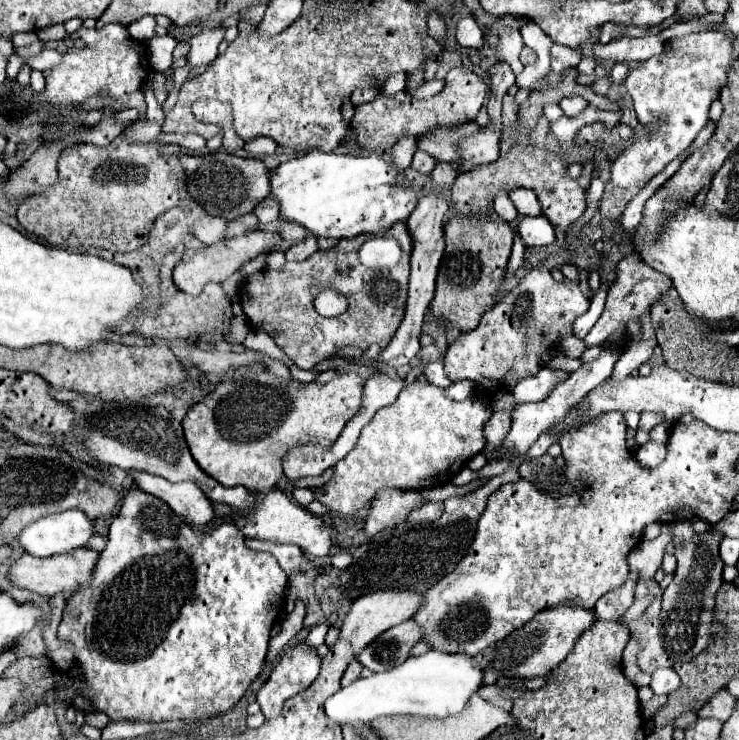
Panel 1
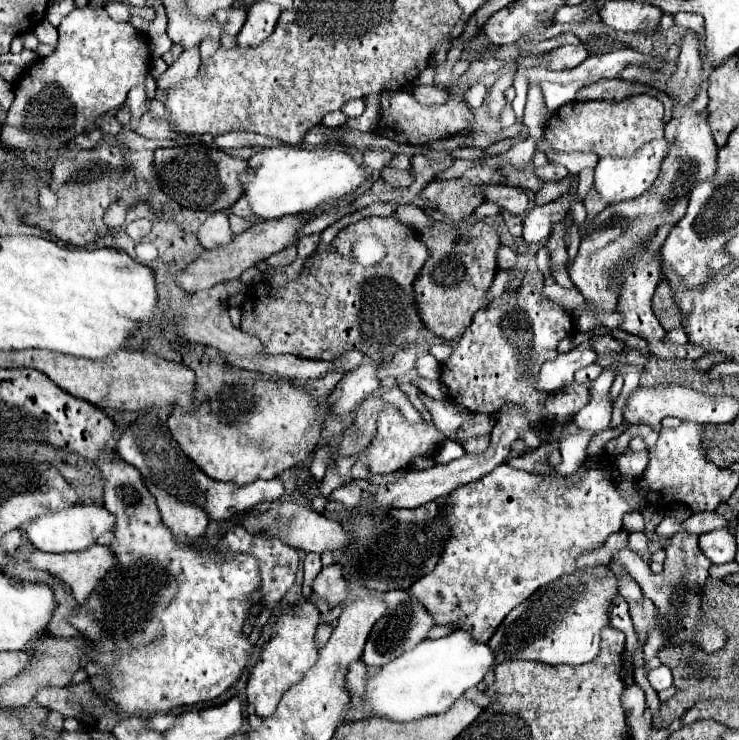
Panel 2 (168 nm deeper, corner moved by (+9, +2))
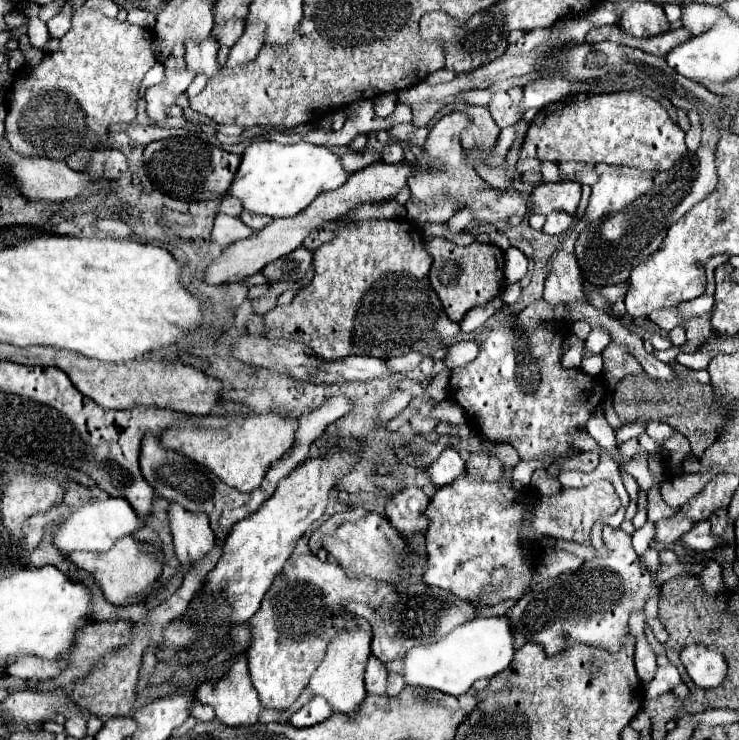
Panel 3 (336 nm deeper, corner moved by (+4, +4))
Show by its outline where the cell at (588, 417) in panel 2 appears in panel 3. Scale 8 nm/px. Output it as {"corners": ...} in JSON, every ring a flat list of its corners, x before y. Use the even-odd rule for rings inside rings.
{"corners":[[601,410,593,412,593,418,589,418,587,432,599,442,599,446,603,446,603,448,615,446,615,430,607,424,607,420,605,420]]}

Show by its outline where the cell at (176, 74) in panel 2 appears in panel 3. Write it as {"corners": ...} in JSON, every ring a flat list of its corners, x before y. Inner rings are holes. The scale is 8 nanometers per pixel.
{"corners":[[167,70,165,72,165,80,159,86,149,86,145,92,145,100,147,100,147,116,151,120,151,124,159,124,167,118,167,112,171,106,175,106,177,96,181,96,187,86,193,80,193,72,191,70]]}

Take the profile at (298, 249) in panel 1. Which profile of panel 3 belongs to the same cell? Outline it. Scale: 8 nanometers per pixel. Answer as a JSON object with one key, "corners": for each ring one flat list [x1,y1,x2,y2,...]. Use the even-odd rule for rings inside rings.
{"corners":[[299,246,291,254,267,264,261,272,267,276,269,282,295,282,305,276,313,260,313,252,305,246]]}

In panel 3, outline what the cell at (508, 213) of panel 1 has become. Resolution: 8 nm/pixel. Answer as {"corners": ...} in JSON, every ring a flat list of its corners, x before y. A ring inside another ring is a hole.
{"corners":[[457,210,455,214,453,214,453,218,449,218,449,222,445,222,445,226,447,226,447,230,451,232,451,234,461,234,461,232,465,232,467,230,467,226,469,226,469,222,473,220,473,214,471,214,471,210]]}

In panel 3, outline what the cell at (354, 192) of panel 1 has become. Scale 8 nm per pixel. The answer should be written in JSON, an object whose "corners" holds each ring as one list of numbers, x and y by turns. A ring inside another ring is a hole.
{"corners":[[253,142,241,156,239,170,229,186,229,194,239,198,243,208,271,218,295,216,307,208,321,192,335,190,347,180,349,172,343,170,339,156,309,142,279,144,279,142]]}

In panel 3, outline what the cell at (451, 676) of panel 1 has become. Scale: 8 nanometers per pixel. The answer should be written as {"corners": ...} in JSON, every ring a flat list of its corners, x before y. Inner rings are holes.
{"corners":[[491,616,491,618,473,618,467,624,455,628,441,640,425,646,415,646,405,656,405,684,423,686,441,690,445,694,461,696,471,684,479,678,493,678,495,674,509,668,515,654,515,640,511,632,511,624,507,616]]}

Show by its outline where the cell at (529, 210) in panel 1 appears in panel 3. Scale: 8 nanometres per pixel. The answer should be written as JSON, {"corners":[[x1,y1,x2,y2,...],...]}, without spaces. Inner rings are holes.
{"corners":[[463,112,445,114,429,132,427,142,423,146,423,156,431,168,425,168,421,174,415,174,409,178,409,188,415,200,421,202,433,202,433,198,447,194,455,202,459,202,463,208,469,208,475,216,477,224,493,224,497,220,509,220,513,216,525,216,527,214,527,200,519,192,501,192,491,188,485,180,481,180,475,172,475,168,465,164,465,156,461,150,461,132,469,126,469,116]]}

